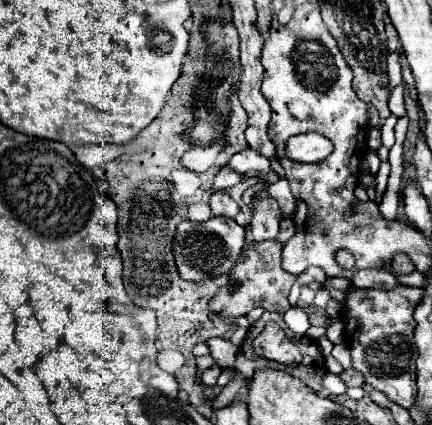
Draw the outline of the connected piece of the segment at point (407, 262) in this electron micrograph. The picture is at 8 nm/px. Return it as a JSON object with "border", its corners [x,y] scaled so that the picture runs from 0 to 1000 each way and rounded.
{"border":[[[933,595],[912,602],[905,626],[905,640],[914,649],[947,645],[961,635],[961,628],[947,605]]]}

